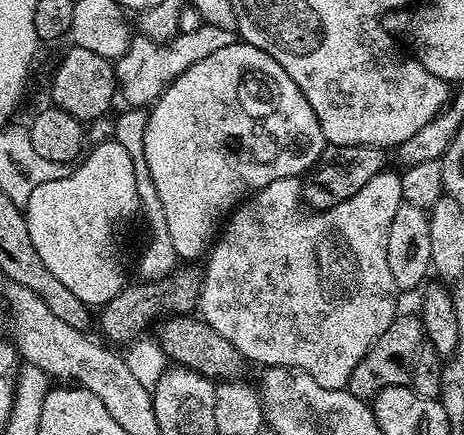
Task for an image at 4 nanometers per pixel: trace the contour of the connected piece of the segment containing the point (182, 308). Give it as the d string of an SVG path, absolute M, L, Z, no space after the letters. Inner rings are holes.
M177 266L172 274L162 280L152 282L136 281L133 287L132 284L125 286L124 290L118 292L113 299L99 308L98 323L101 323L112 334L113 341L111 340L111 342L113 344L131 344L141 334L139 331L143 329L144 322L147 319L154 318L156 311L162 307L177 315L187 315L195 312L200 302L202 275L199 270L195 271L192 267L195 266Z

